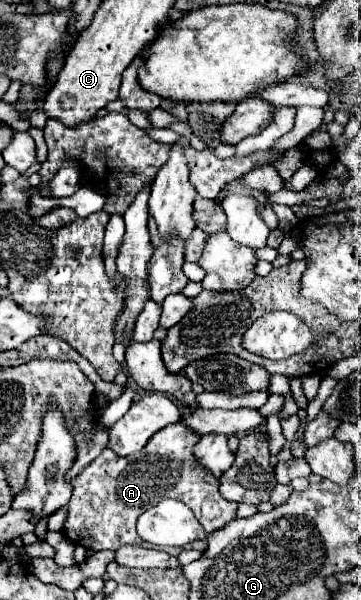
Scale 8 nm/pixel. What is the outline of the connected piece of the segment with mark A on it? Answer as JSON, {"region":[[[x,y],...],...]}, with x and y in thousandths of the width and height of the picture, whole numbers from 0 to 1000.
{"region":[[[507,703],[446,713],[418,733],[396,743],[391,753],[363,760],[319,760],[302,747],[291,747],[208,800],[202,800],[202,827],[191,833],[191,857],[175,873],[175,887],[208,907],[235,910],[241,917],[324,917],[335,910],[396,910],[374,883],[374,870],[385,857],[418,847],[429,837],[452,830],[490,830],[512,837],[562,880],[590,887],[634,873],[651,857],[651,837],[629,837],[607,823],[607,797],[568,787],[540,767],[535,743],[551,737],[551,723],[518,717]]]}

